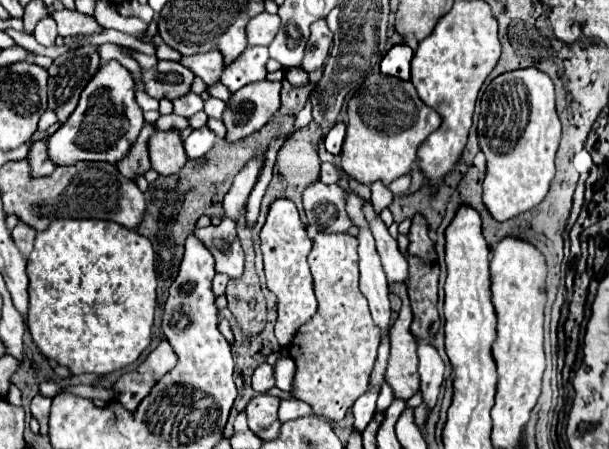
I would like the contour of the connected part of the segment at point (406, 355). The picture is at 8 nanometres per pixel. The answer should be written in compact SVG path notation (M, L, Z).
M398 284L396 294L402 298L402 308L400 308L398 320L390 330L390 358L388 358L388 368L384 372L384 378L386 378L386 384L392 386L394 398L408 400L420 388L418 354L416 354L418 342L410 334L412 312L406 296L406 286Z

